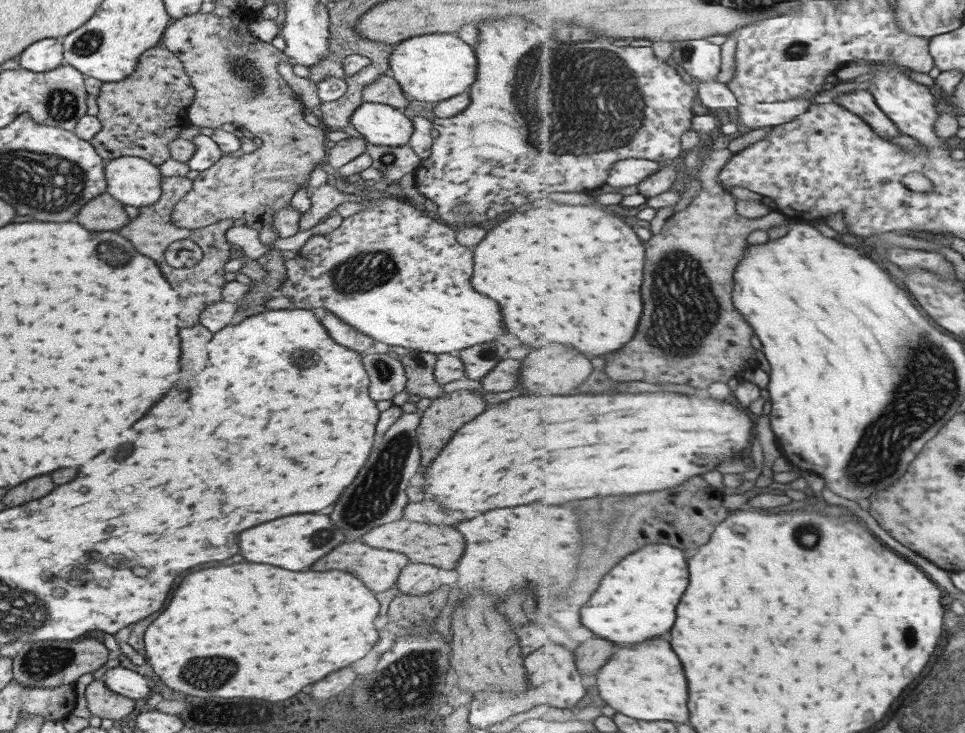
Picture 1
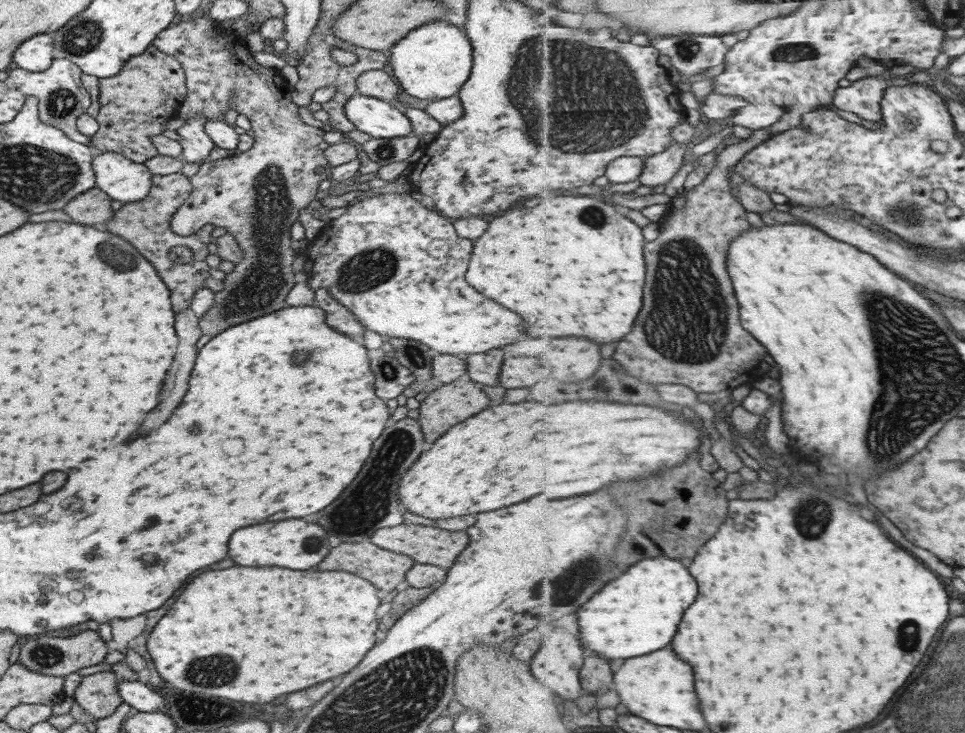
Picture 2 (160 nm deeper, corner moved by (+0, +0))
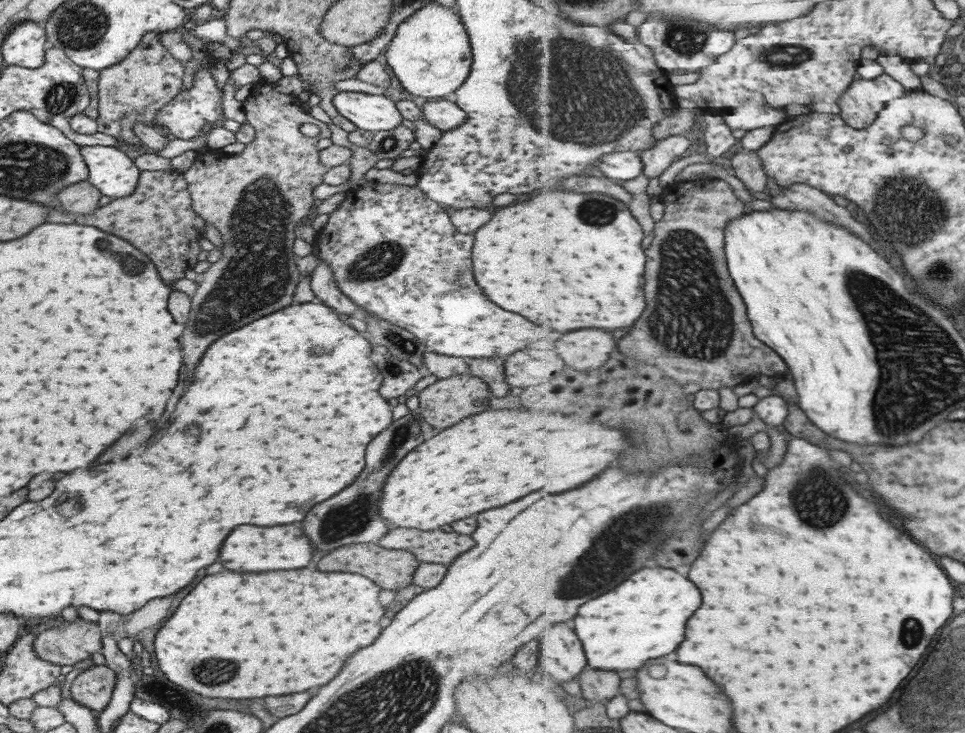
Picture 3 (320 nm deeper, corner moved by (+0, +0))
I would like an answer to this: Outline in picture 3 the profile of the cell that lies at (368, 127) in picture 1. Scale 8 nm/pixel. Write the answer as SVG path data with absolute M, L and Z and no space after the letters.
M339 91L332 96L335 110L363 131L391 130L402 116L394 103L383 95Z

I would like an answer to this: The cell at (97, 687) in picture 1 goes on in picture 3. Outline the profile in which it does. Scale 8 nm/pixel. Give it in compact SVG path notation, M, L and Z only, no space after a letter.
M93 666L82 671L71 682L70 696L89 710L100 713L109 704L114 689L114 675L107 666Z

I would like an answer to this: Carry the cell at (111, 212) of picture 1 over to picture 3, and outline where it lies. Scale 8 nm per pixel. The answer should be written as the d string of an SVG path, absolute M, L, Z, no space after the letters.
M81 181L71 184L67 188L63 188L56 193L57 202L63 210L67 212L81 212L81 214L89 214L97 207L97 200L101 194L89 184L89 181Z

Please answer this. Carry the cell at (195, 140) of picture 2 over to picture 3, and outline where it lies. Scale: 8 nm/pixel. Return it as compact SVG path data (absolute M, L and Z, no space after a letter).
M199 69L192 74L191 87L180 90L161 110L156 112L153 123L161 124L162 128L169 130L175 138L181 140L195 139L203 135L200 128L207 123L213 123L223 117L220 100L222 92L207 69Z

